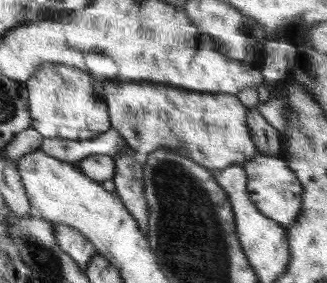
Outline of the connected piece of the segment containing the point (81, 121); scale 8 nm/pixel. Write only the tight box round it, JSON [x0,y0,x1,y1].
[25,63,113,141]

